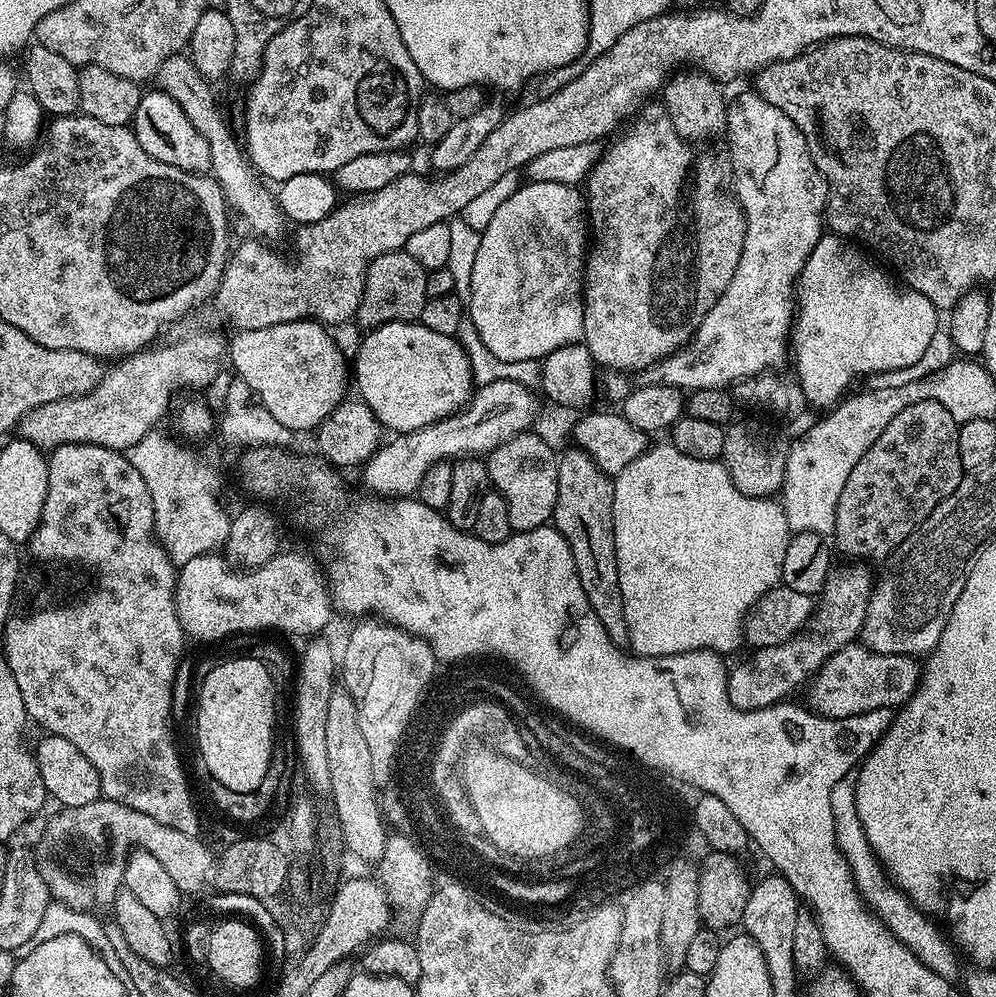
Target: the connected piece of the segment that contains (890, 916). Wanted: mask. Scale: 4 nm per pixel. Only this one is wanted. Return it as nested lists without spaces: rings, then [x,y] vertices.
[[[857,771],[848,772],[845,778],[834,786],[830,794],[830,810],[834,816],[835,844],[841,850],[850,866],[856,889],[865,904],[873,908],[876,915],[891,933],[902,941],[928,969],[934,970],[940,977],[951,977],[954,952],[948,946],[945,933],[931,921],[933,920],[919,905],[909,899],[900,888],[892,885],[880,860],[866,838],[865,830],[857,814],[856,802]]]

